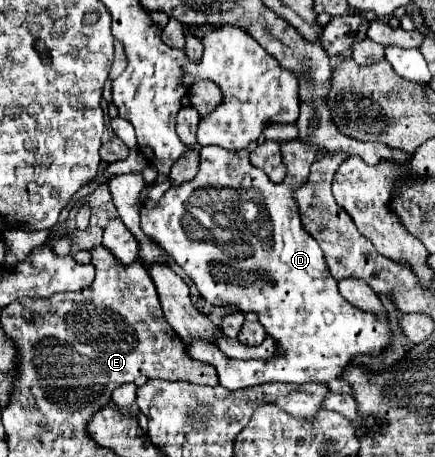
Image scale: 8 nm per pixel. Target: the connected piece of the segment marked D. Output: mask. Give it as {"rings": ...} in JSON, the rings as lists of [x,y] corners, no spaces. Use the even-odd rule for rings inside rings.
{"rings":[[[295,139],[281,143],[281,155],[283,163],[287,165],[287,175],[283,183],[273,183],[249,161],[247,149],[229,153],[217,145],[207,145],[201,149],[201,165],[193,181],[169,187],[157,203],[147,201],[141,205],[143,233],[175,259],[175,263],[193,279],[201,297],[227,299],[229,305],[241,309],[243,313],[257,313],[267,335],[275,337],[283,349],[277,359],[250,361],[227,359],[219,349],[215,349],[215,345],[198,339],[185,342],[189,355],[203,363],[211,363],[217,369],[219,385],[231,391],[263,383],[329,383],[331,379],[341,377],[341,373],[357,357],[379,357],[393,341],[387,315],[361,311],[351,307],[349,301],[341,297],[337,281],[327,269],[319,243],[303,229],[293,191],[307,181],[309,167],[315,159],[325,155],[323,149]]]}

